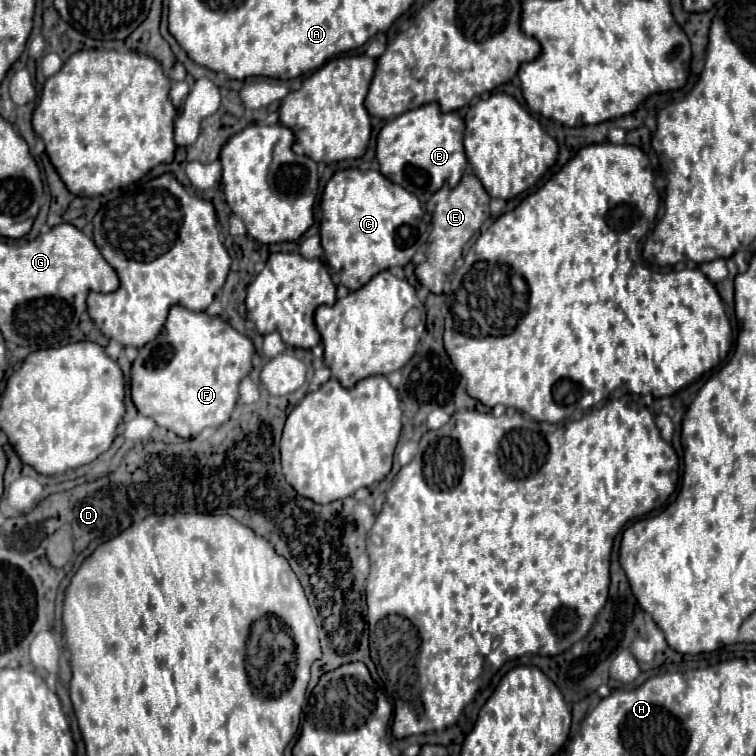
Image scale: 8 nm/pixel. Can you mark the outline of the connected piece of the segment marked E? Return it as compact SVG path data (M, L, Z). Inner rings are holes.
M470 171L462 177L462 181L454 189L442 187L428 199L426 209L432 215L432 231L426 247L426 261L416 267L416 277L432 293L442 293L444 281L454 269L454 261L462 255L464 245L486 221L486 203L490 203L490 195L486 195L486 189L478 181L478 177L472 175Z

